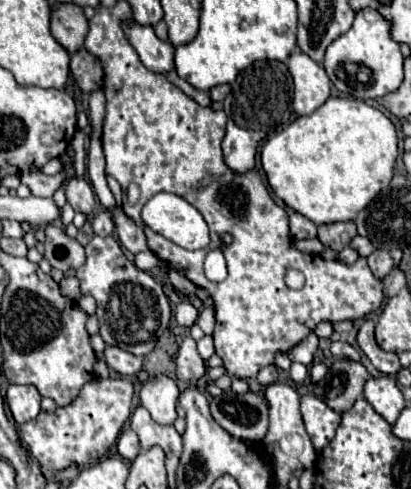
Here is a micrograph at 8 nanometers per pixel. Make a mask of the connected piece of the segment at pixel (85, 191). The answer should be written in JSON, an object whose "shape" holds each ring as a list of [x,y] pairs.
{"shape":[[[80,177],[64,179],[62,189],[64,189],[64,193],[66,193],[68,203],[72,205],[72,209],[86,213],[88,219],[90,219],[90,215],[94,213],[92,209],[94,209],[96,197],[94,197],[94,191],[92,191],[92,187],[88,185],[88,181],[84,181],[84,179],[80,179]]]}

